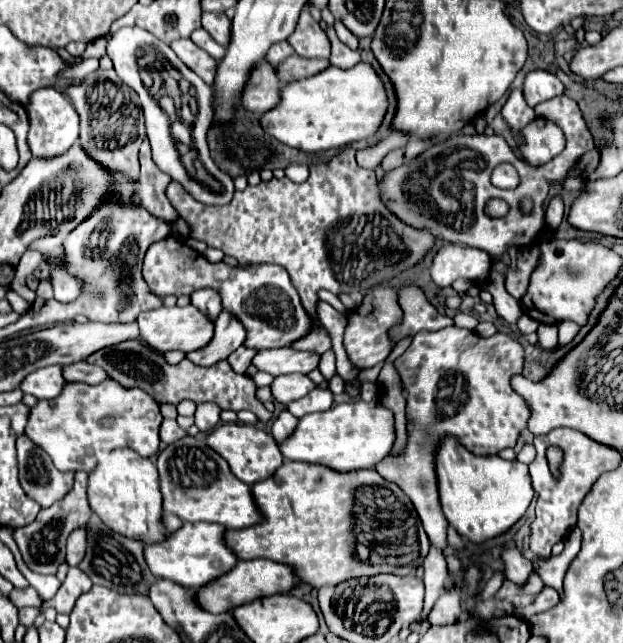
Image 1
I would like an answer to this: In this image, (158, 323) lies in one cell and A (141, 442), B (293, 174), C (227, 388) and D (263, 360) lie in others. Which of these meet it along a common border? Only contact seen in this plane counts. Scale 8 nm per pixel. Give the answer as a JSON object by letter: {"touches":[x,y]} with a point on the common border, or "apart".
{"A":"apart","B":"apart","C":{"touches":[149,346]},"D":"apart"}

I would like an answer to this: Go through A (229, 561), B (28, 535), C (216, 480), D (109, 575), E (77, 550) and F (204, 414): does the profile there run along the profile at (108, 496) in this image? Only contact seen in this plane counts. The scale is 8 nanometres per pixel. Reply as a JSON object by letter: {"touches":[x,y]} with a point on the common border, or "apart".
{"A":{"touches":[157,541]},"B":{"touches":[87,495]},"C":{"touches":[158,487]},"D":{"touches":[116,530]},"E":"apart","F":"apart"}

